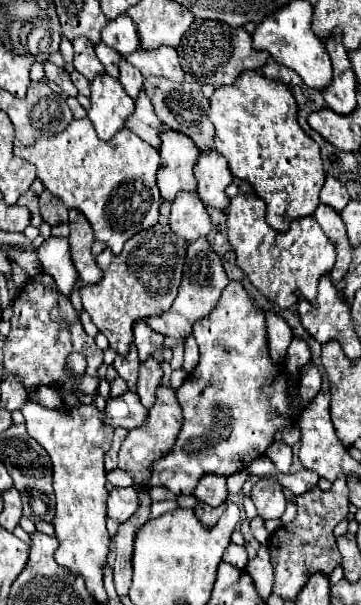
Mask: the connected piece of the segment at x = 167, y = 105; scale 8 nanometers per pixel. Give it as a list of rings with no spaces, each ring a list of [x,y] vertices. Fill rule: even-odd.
[[[148,77],[144,81],[144,91],[150,97],[150,101],[156,109],[156,115],[164,123],[164,127],[188,135],[202,153],[212,149],[214,127],[212,127],[212,121],[208,119],[208,99],[204,97],[204,93],[196,81],[174,83],[174,81],[160,79],[160,77]]]

